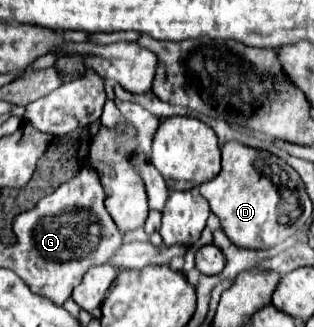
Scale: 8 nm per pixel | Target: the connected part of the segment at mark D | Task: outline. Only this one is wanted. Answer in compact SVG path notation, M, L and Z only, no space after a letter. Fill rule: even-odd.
M226 142L222 146L222 170L212 180L200 186L212 212L220 218L224 234L242 248L272 248L280 244L286 234L278 224L278 204L282 200L280 186L274 180L282 178L282 168L290 168L278 156L248 148L240 142Z

